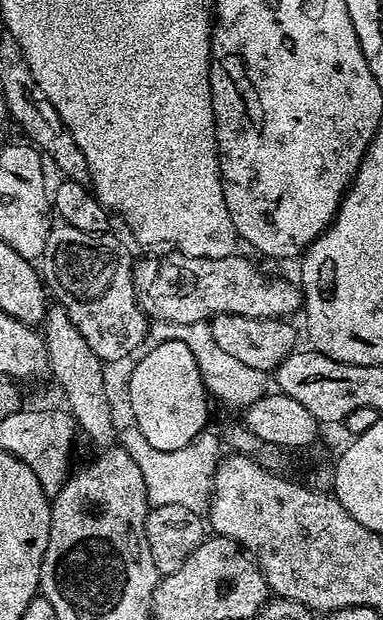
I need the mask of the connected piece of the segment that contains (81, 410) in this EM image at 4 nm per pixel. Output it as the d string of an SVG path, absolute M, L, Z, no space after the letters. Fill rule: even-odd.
M55 303L47 307L44 321L44 339L50 359L50 376L58 379L62 392L66 395L65 407L71 416L77 431L82 432L98 448L106 448L115 443L114 416L110 413L110 396L106 393L106 372L104 361L84 342L84 334L76 330L68 310L63 304Z

